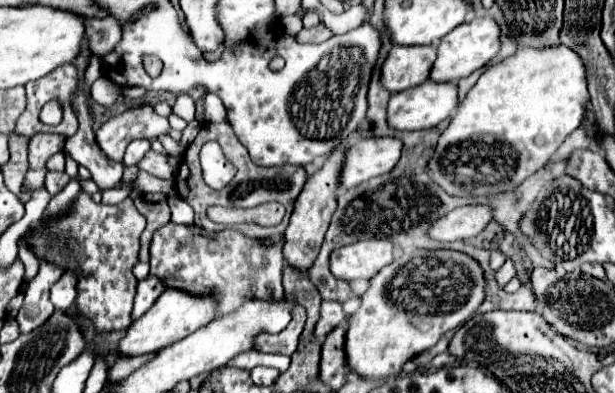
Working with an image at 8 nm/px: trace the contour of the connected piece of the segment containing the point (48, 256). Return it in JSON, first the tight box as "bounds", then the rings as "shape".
{"bounds":[18,193,146,333],"shape":[[[78,193],[66,213],[42,221],[20,237],[18,243],[28,245],[40,261],[60,265],[64,273],[72,271],[78,277],[76,313],[86,317],[96,333],[112,333],[124,331],[132,323],[130,309],[138,283],[132,267],[138,261],[140,233],[144,227],[146,219],[138,213],[130,197],[120,205],[100,205],[88,193]]]}

